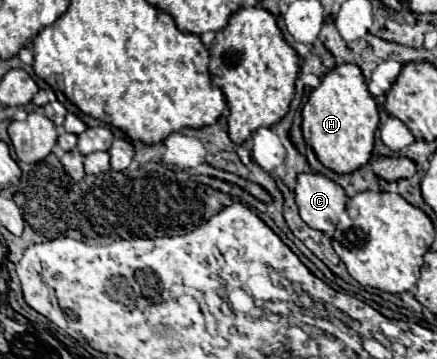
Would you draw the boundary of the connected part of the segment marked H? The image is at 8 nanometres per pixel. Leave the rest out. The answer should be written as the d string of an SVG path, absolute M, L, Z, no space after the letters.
M353 63L337 65L321 77L321 85L311 91L303 107L303 137L313 147L317 159L335 173L351 173L371 159L377 125L377 103L367 91L361 69Z

